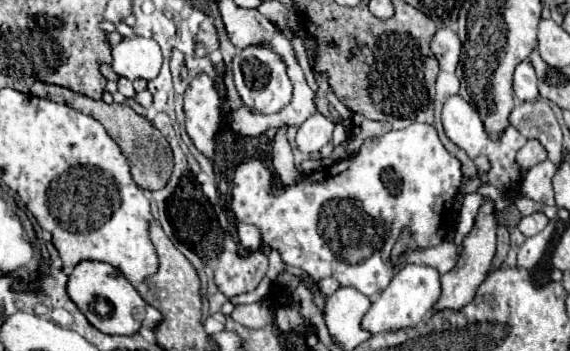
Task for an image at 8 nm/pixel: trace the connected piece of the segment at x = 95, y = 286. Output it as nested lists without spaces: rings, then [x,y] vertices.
[[[81,260],[69,276],[67,294],[83,312],[83,316],[105,334],[135,334],[141,326],[153,330],[161,320],[161,312],[149,306],[127,278],[113,266],[99,260]]]

